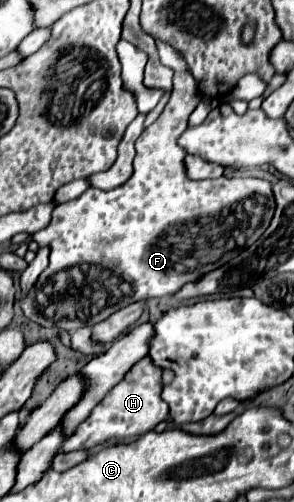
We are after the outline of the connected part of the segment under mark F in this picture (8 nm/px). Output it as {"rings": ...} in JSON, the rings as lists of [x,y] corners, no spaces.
{"rings":[[[156,41],[156,47],[160,61],[174,69],[174,87],[160,117],[136,139],[134,175],[112,191],[88,189],[78,199],[56,205],[50,225],[32,235],[40,247],[50,247],[50,265],[38,277],[34,289],[22,297],[20,305],[24,315],[42,327],[54,331],[66,329],[72,333],[84,325],[94,327],[94,323],[108,319],[114,311],[130,303],[172,295],[182,285],[232,261],[256,243],[272,221],[276,203],[270,181],[258,177],[218,177],[194,181],[186,175],[186,153],[178,147],[178,137],[186,131],[188,115],[196,109],[202,97],[178,53],[160,41]]]}

